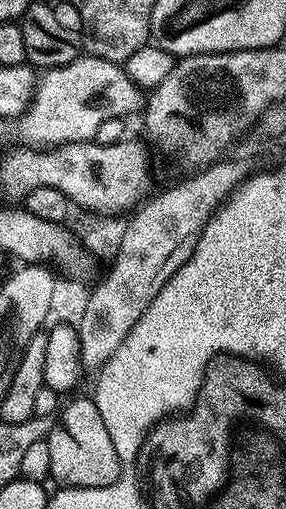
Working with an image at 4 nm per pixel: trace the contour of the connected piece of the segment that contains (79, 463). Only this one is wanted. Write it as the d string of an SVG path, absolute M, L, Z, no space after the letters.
M91 396L76 397L59 410L58 420L46 438L48 469L60 487L70 489L97 489L113 485L120 478L121 464L114 442L106 432L106 423L98 415L98 407Z

